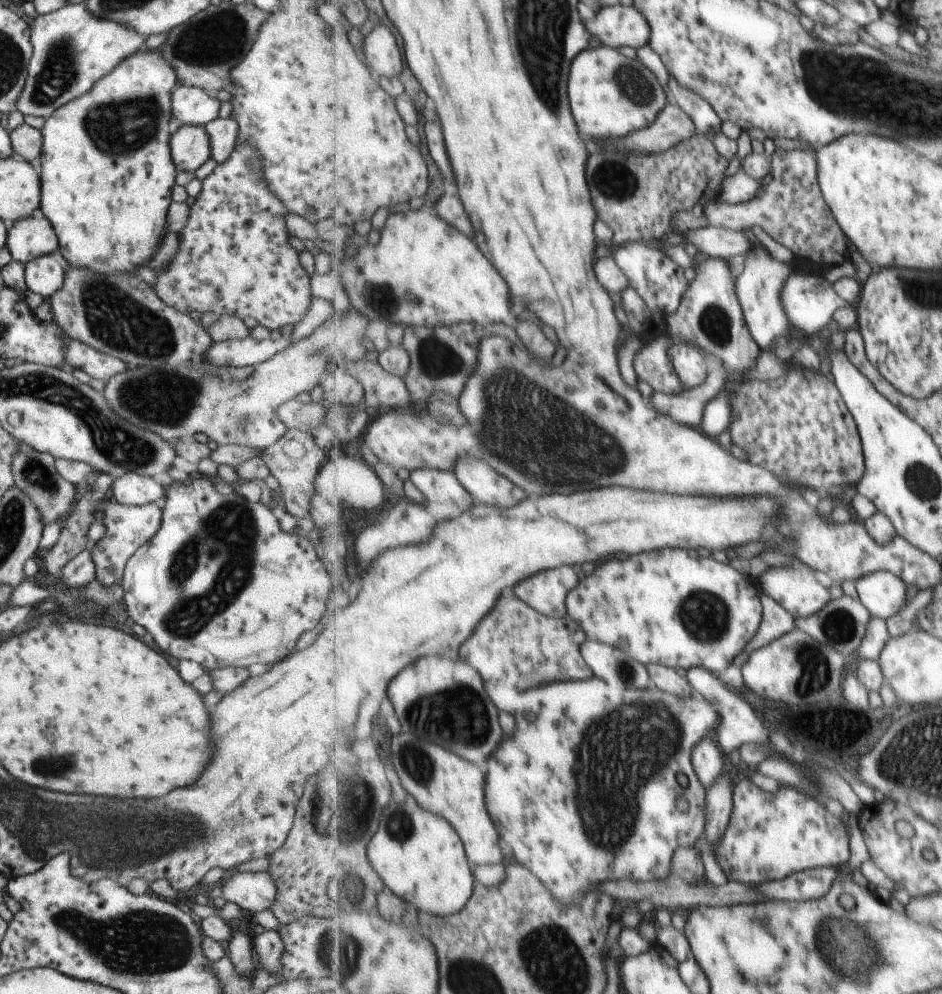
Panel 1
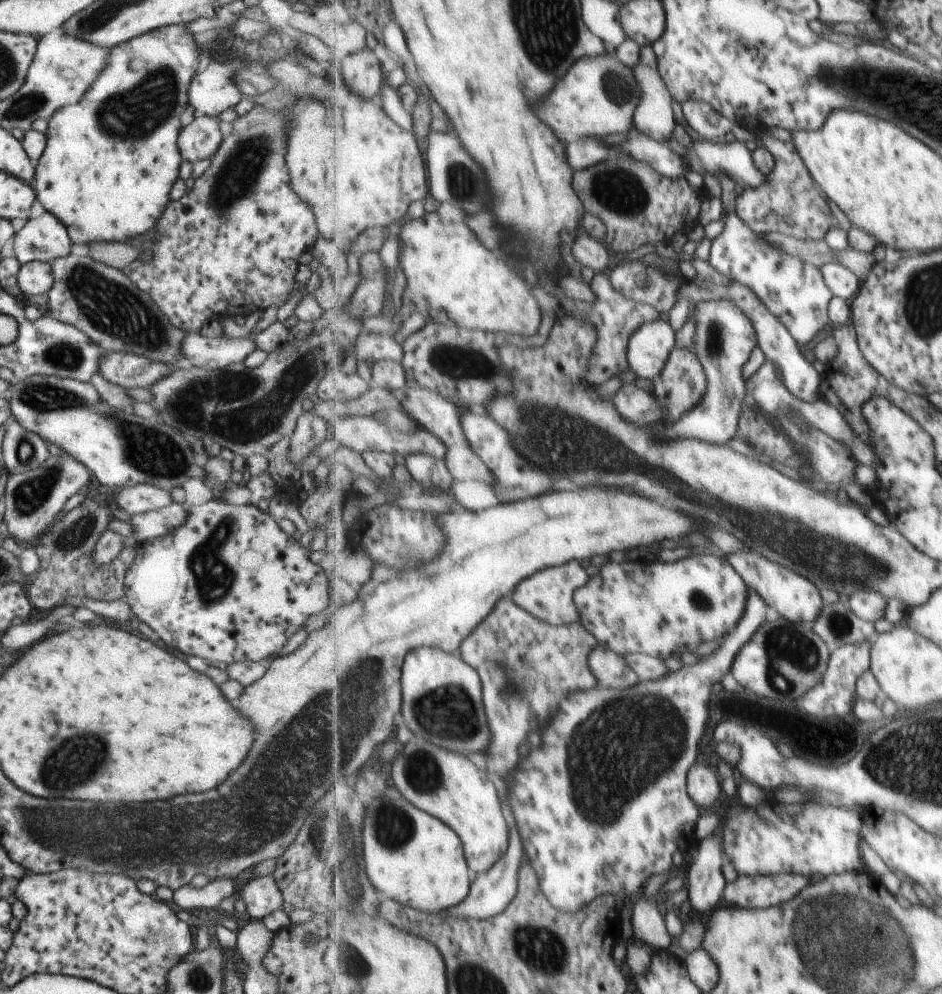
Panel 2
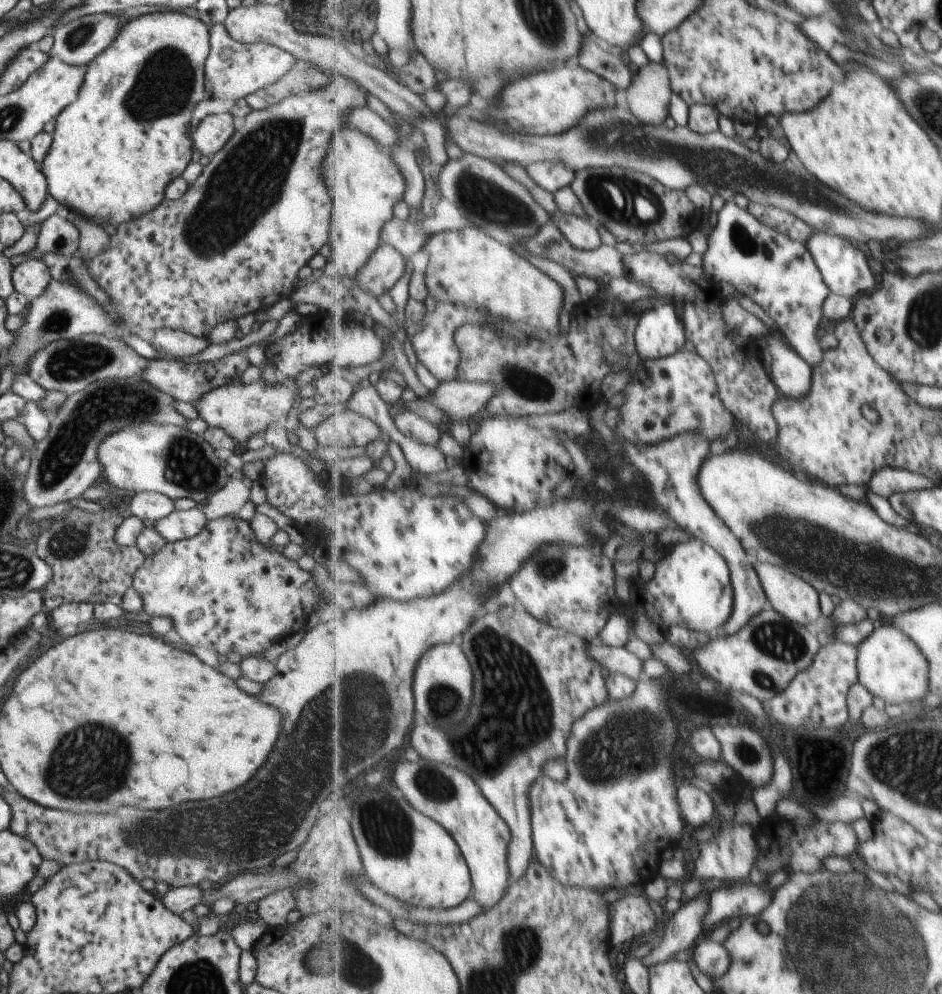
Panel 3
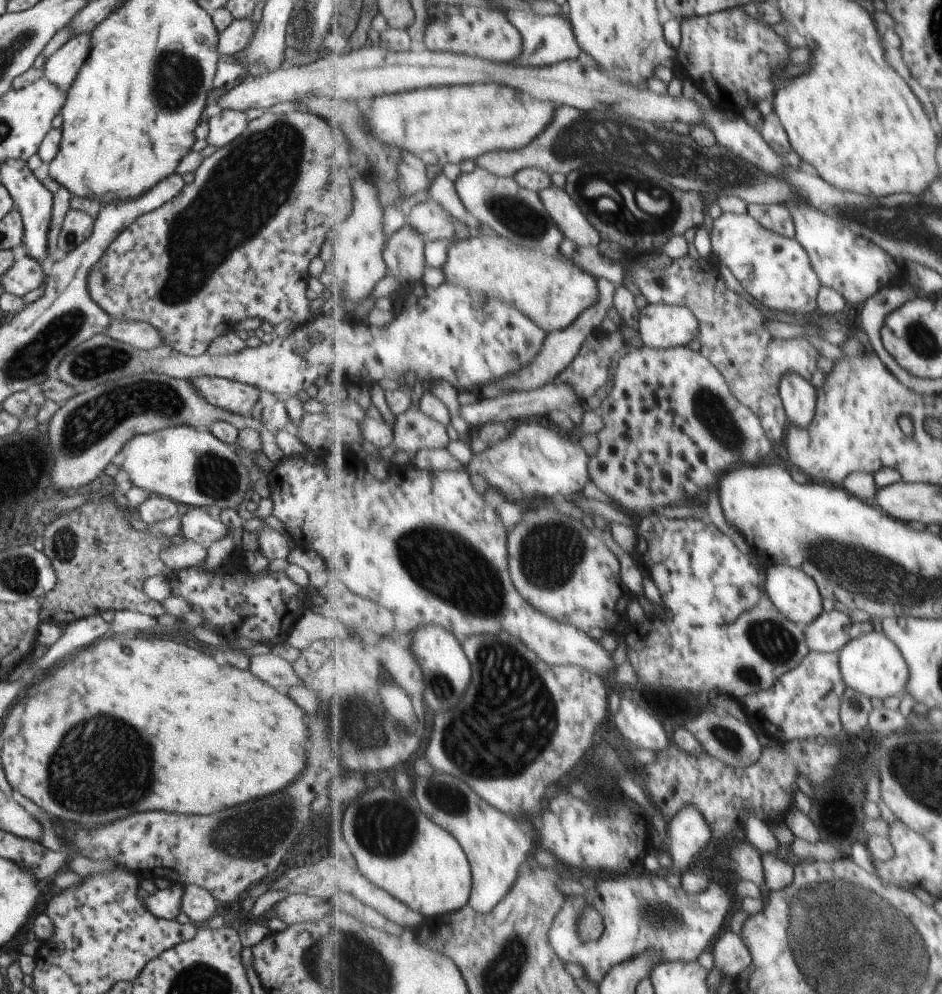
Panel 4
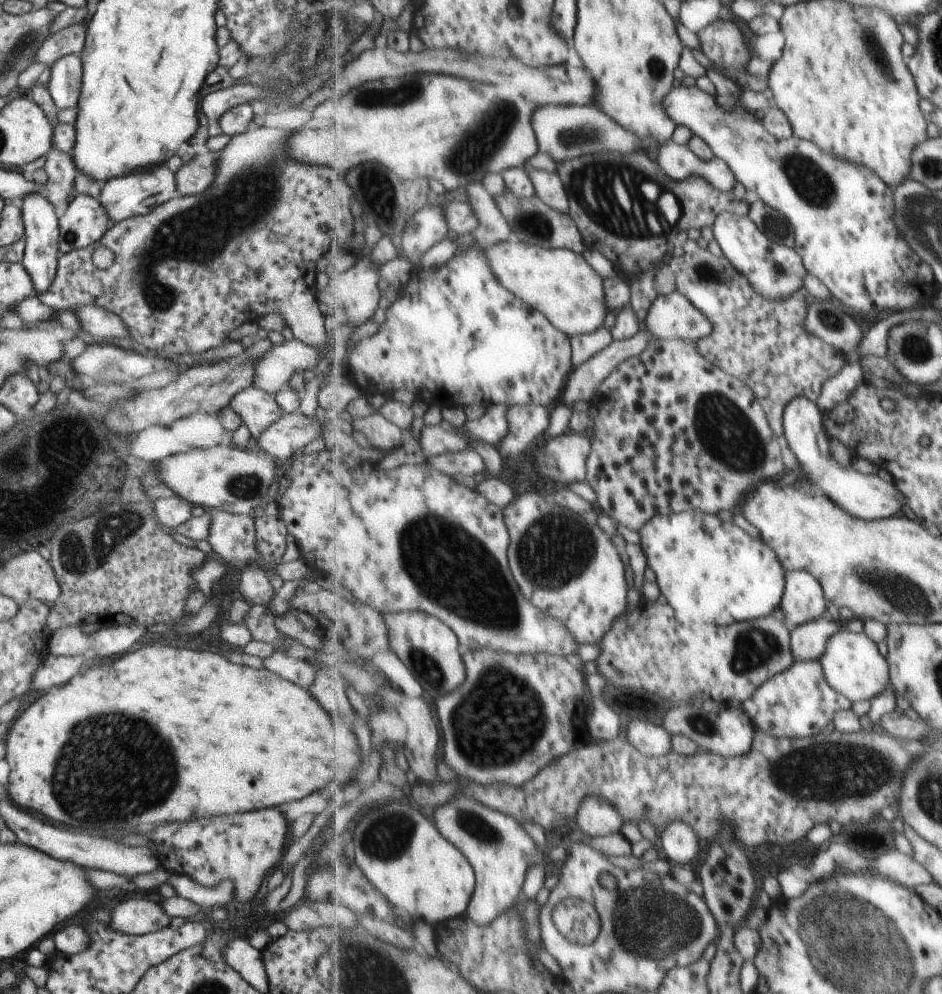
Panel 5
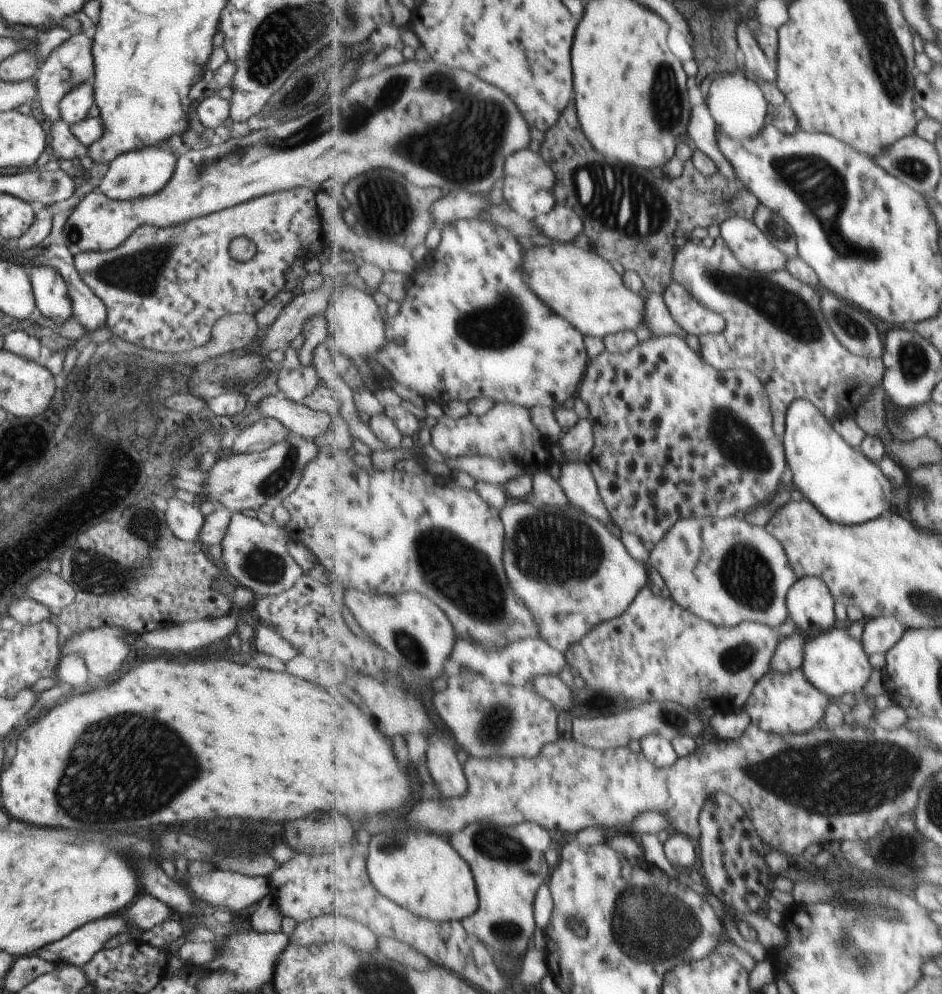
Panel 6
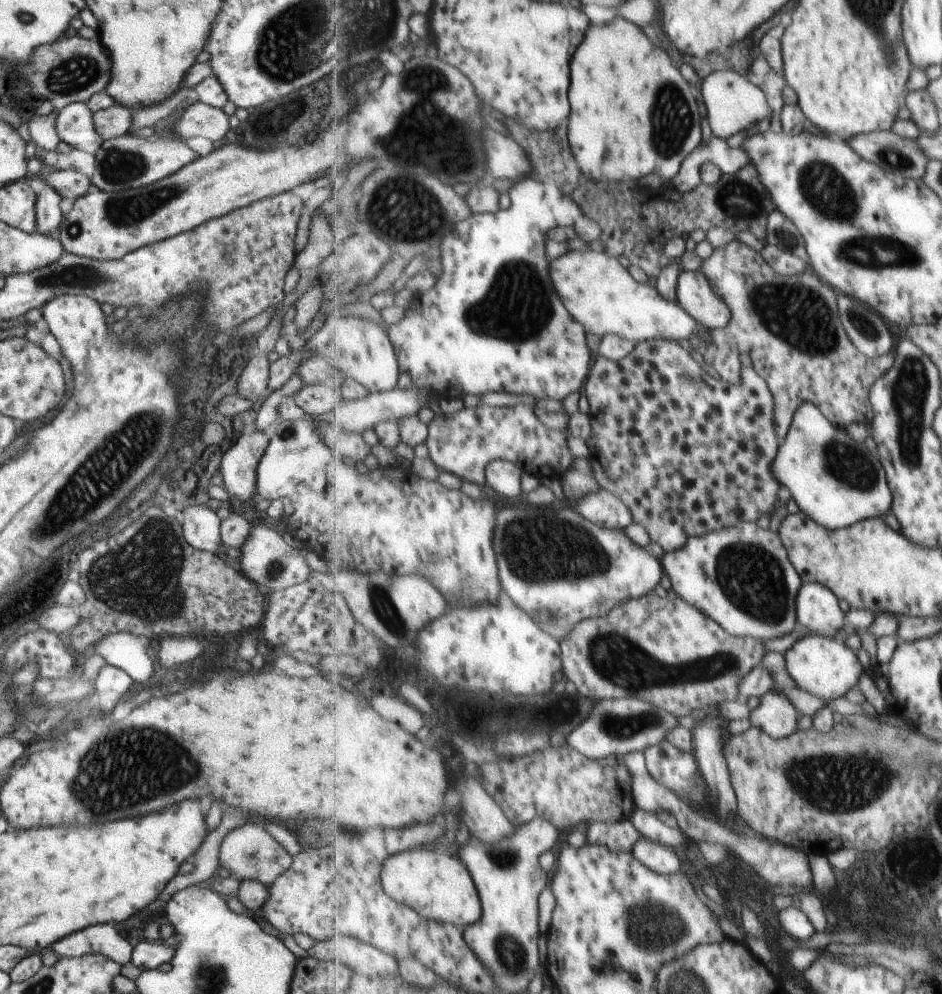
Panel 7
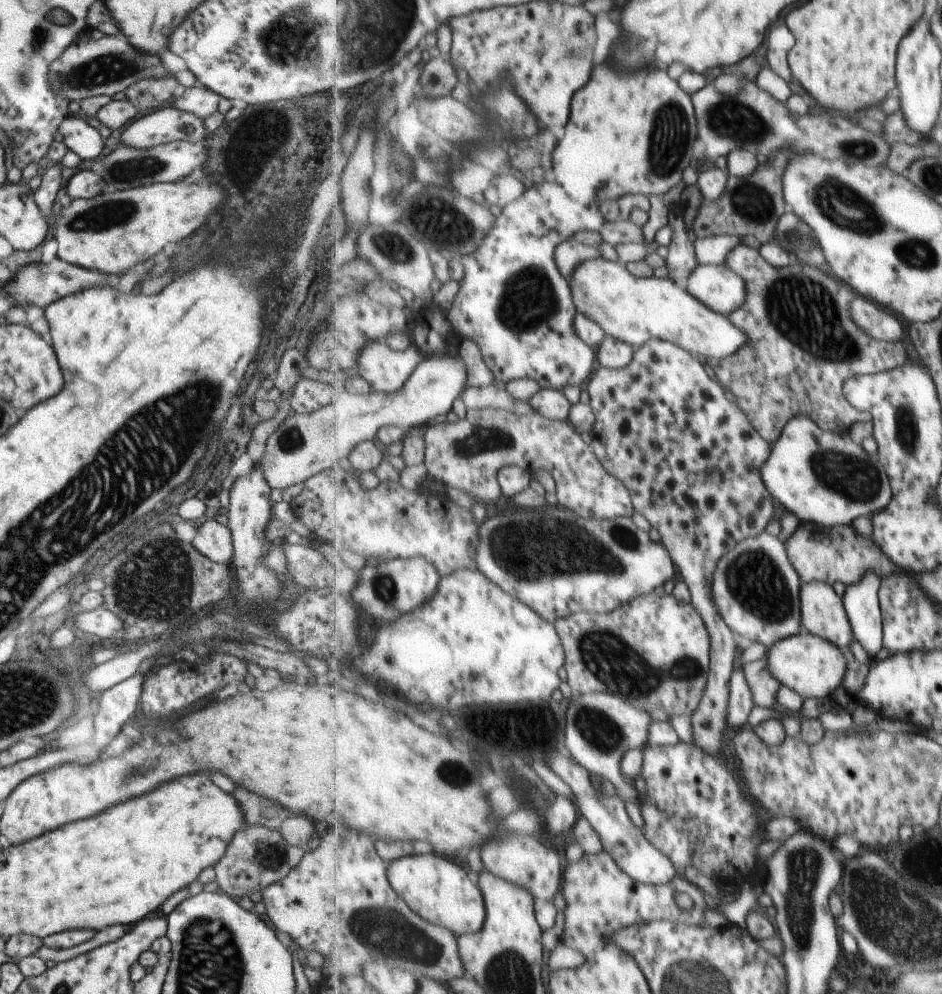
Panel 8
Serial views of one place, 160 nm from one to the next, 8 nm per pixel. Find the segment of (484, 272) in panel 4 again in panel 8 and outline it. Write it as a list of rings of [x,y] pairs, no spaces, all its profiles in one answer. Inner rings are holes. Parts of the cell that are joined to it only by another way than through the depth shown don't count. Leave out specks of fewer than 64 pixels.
[[[599,257],[583,261],[573,271],[569,282],[574,295],[574,303],[580,313],[599,323],[607,335],[629,343],[635,348],[642,347],[647,341],[661,339],[677,343],[691,353],[700,354],[706,360],[711,357],[719,360],[734,355],[736,350],[748,343],[748,337],[739,327],[734,325],[731,317],[717,314],[694,295],[689,294],[687,289],[683,290],[683,287],[675,284],[671,279],[661,278],[656,274],[649,278],[640,277],[619,260],[606,260]]]

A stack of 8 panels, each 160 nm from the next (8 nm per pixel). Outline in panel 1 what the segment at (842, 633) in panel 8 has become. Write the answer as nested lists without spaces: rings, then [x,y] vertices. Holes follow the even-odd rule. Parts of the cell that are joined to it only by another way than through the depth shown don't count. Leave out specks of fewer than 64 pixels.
[[[794,560],[791,567],[771,567],[765,571],[758,580],[761,582],[763,593],[772,596],[785,610],[788,610],[795,618],[807,618],[823,610],[831,601],[829,587],[823,586],[815,572],[803,561]]]

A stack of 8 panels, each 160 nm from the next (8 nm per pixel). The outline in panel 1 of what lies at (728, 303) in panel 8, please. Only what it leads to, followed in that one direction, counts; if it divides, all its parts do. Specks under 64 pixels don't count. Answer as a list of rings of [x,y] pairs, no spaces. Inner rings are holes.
[[[666,334],[657,337],[645,344],[641,353],[634,358],[633,368],[637,378],[649,384],[655,392],[681,395],[687,388],[684,388],[670,359],[668,350],[673,343]]]

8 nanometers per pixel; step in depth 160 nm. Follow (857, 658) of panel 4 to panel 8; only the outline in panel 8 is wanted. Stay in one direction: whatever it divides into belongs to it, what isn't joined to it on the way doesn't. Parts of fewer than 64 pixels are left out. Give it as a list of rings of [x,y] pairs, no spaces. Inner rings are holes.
[[[803,630],[795,636],[777,641],[769,648],[768,658],[770,671],[785,686],[800,692],[805,699],[824,699],[843,684],[847,674],[847,661],[851,656],[848,651],[839,648],[826,638],[814,635]]]

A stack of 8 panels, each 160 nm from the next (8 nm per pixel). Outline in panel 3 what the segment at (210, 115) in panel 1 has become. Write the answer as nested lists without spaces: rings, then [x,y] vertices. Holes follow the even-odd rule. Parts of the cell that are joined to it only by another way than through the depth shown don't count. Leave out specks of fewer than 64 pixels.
[[[223,23],[208,27],[209,52],[203,65],[204,80],[209,84],[208,97],[219,100],[239,100],[263,90],[281,78],[295,60],[289,53],[267,43],[237,43],[227,33]]]

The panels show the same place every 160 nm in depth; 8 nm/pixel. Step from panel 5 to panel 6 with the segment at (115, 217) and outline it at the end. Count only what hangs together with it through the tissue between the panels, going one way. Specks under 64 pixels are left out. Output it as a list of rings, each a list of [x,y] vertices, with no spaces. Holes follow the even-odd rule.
[[[143,146],[143,148],[137,148],[137,150],[123,152],[102,167],[103,173],[97,191],[106,198],[117,201],[151,196],[167,184],[167,180],[173,174],[175,162],[174,154],[163,146]]]

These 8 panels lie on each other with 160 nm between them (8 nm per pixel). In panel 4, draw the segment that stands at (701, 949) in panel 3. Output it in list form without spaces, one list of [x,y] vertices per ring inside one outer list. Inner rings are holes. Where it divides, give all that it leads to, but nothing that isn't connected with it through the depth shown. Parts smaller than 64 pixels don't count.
[[[725,932],[712,947],[714,966],[716,965],[725,976],[735,978],[751,964],[751,952],[747,950],[741,934]]]

